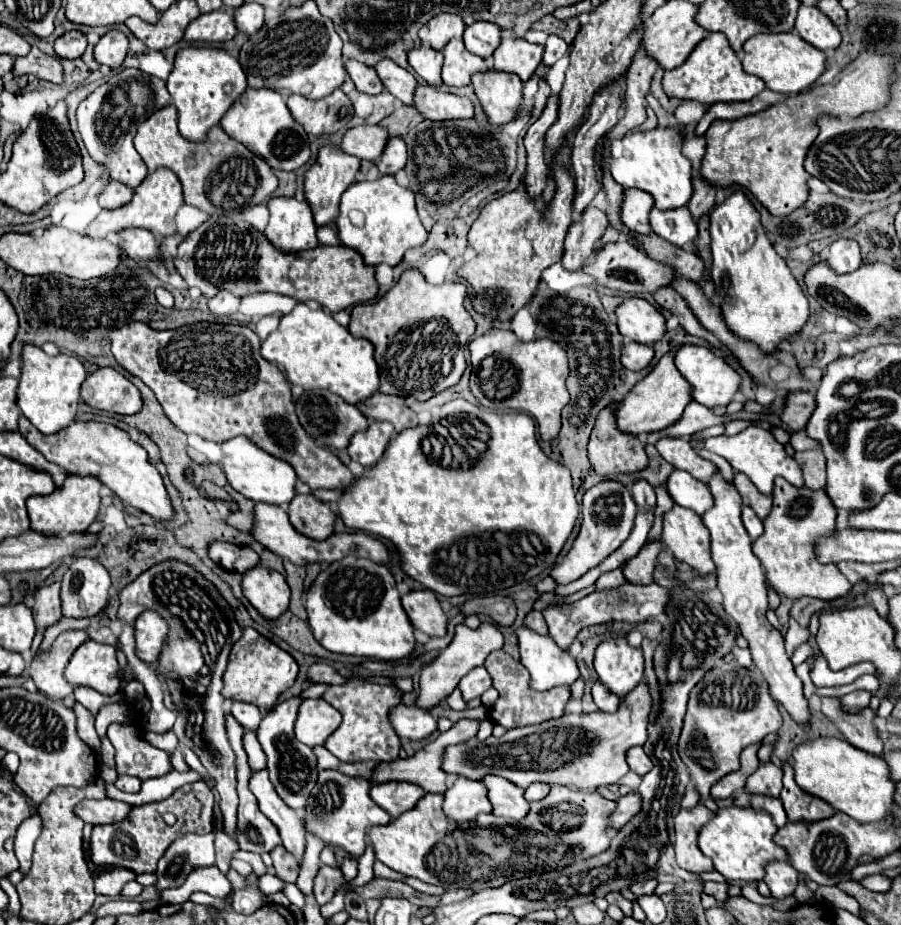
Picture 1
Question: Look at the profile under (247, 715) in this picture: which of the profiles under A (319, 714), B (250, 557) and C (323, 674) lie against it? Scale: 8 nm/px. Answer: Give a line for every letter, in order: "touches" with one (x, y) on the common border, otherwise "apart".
A: apart
B: apart
C: apart

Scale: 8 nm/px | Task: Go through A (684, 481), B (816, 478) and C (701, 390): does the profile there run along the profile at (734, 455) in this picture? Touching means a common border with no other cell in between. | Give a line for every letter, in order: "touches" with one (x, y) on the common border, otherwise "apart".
A: apart
B: touches (800, 469)
C: apart

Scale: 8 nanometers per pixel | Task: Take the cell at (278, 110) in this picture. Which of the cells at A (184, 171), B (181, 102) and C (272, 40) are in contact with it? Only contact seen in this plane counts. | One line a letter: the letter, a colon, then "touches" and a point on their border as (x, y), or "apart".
A: touches (245, 147)
B: touches (232, 104)
C: touches (267, 88)

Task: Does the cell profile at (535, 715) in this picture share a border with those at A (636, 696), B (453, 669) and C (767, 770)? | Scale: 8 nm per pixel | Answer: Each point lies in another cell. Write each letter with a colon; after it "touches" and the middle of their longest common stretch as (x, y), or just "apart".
A: touches (537, 723)
B: touches (491, 652)
C: apart

